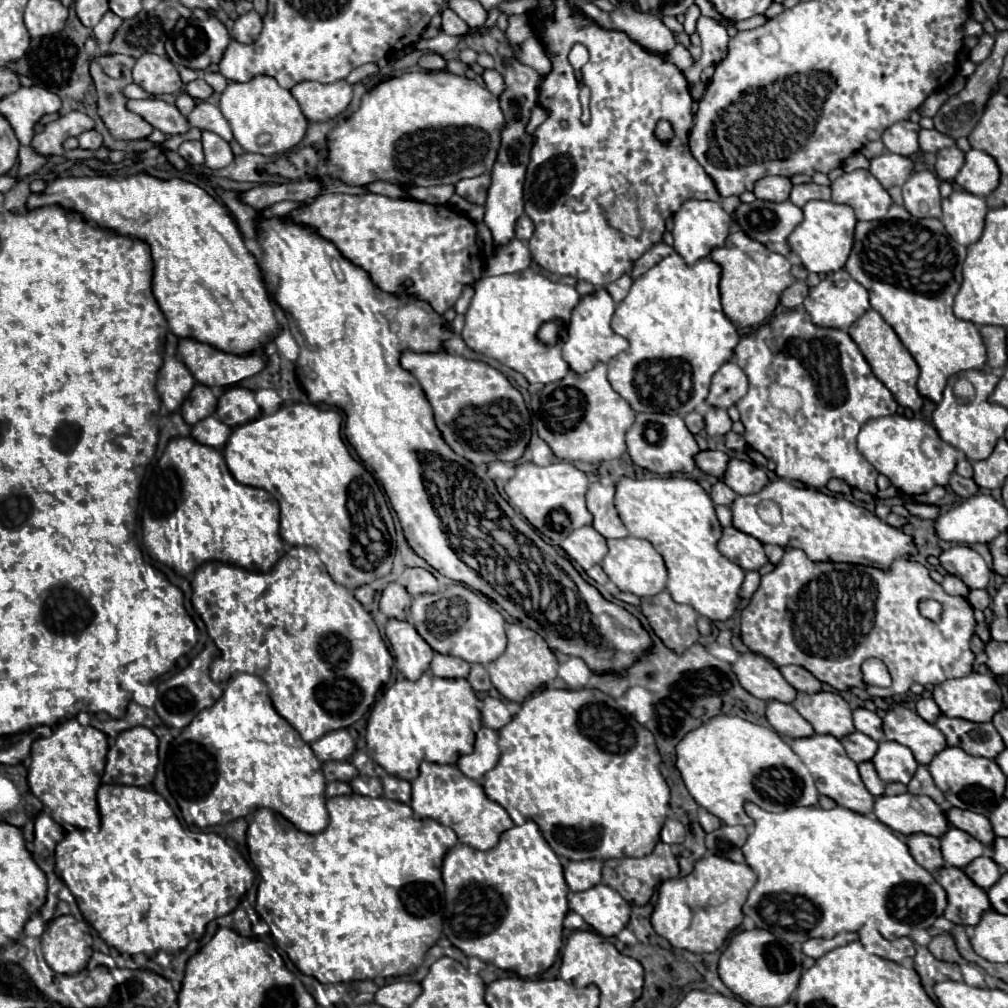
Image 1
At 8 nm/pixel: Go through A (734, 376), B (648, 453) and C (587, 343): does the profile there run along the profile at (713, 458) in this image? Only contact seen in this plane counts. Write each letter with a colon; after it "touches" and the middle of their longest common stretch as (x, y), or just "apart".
A: apart
B: touches (695, 459)
C: apart

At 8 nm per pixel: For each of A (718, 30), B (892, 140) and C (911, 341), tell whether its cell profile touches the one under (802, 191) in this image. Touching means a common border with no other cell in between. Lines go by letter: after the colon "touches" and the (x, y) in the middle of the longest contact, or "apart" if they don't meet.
A: apart
B: apart
C: apart

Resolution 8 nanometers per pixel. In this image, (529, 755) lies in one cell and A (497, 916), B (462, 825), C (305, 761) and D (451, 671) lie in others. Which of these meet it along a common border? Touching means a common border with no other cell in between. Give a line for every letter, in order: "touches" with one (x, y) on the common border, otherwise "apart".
A: touches (542, 835)
B: touches (497, 803)
C: apart
D: apart

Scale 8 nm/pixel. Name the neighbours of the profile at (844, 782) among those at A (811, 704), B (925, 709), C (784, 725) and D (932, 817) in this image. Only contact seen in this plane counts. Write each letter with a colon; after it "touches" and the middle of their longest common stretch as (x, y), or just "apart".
A: touches (828, 734)
B: apart
C: touches (800, 738)
D: touches (873, 806)

